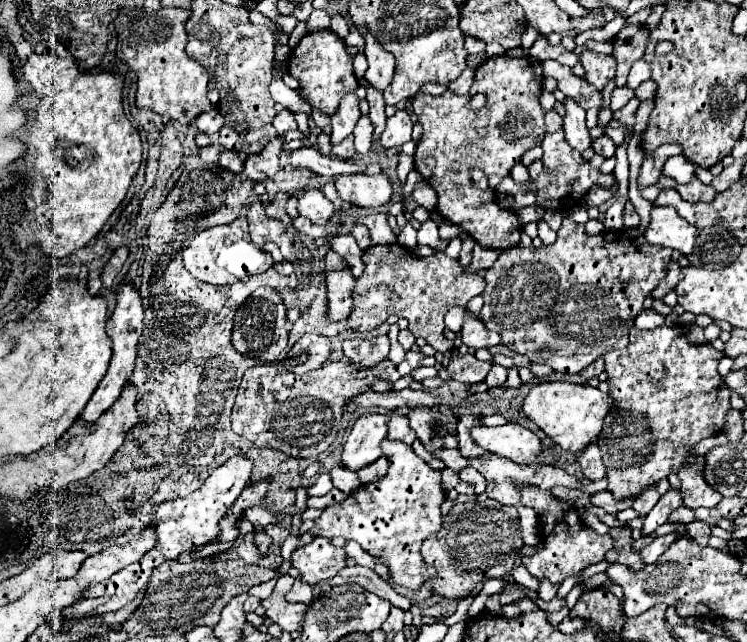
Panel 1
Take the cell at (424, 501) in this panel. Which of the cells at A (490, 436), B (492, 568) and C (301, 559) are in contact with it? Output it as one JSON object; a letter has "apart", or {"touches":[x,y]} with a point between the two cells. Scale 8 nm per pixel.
{"A":"apart","B":{"touches":[421,546]},"C":{"touches":[322,537]}}

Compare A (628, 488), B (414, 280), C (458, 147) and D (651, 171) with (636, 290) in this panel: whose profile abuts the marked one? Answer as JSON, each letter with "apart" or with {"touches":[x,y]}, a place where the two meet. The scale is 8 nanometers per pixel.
{"A":{"touches":[622,347]},"B":{"touches":[485,286]},"C":{"touches":[508,248]},"D":"apart"}

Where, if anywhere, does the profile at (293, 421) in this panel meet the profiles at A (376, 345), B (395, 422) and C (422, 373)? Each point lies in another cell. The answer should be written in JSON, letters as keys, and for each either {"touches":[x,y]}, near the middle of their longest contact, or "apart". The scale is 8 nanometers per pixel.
{"A":{"touches":[365,368]},"B":"apart","C":{"touches":[419,366]}}

